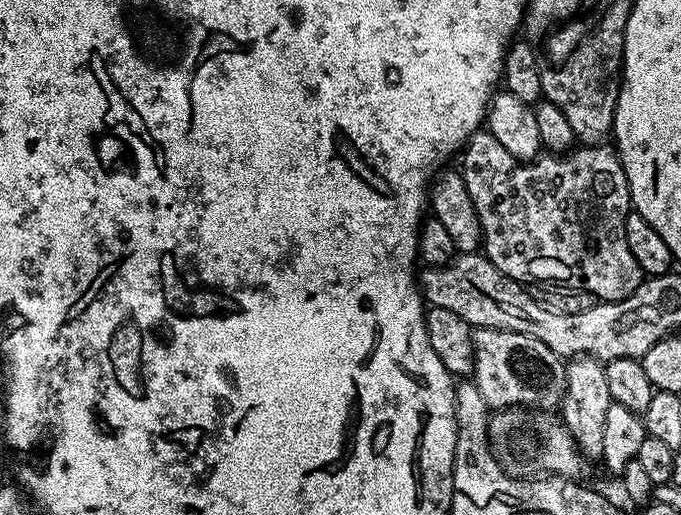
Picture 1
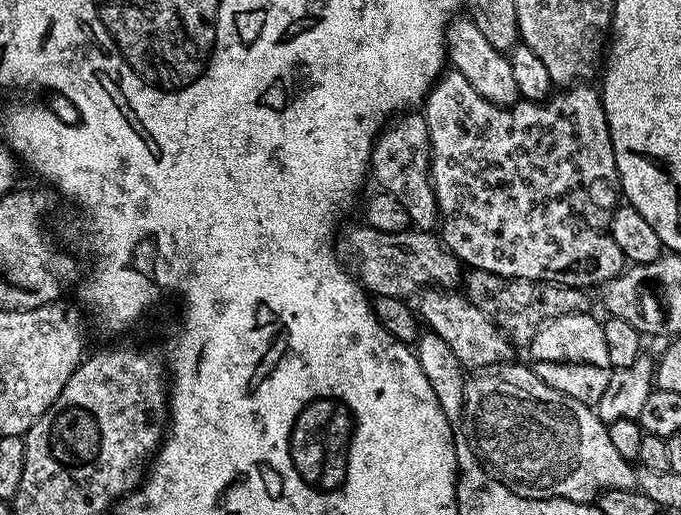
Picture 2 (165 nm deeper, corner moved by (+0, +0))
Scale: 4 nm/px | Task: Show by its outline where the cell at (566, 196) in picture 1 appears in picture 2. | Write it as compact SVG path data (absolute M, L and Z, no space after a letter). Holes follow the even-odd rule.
M455 70L445 71L440 79L433 84L431 92L426 97L426 103L423 105L422 115L428 124L432 142L430 171L432 188L436 191L436 201L440 207L438 235L444 247L458 257L461 265L481 272L493 272L495 276L549 280L555 284L565 284L585 290L591 289L591 284L602 286L607 280L613 280L624 271L626 261L622 250L618 250L618 242L614 242L611 230L612 213L618 207L620 175L616 169L612 135L604 113L604 101L597 89L595 92L594 89L588 87L592 86L580 82L575 86L568 86L557 91L543 102L521 99L511 106L505 106L482 98L482 94L478 94L474 90L474 86L470 86L470 82L466 82L463 74Z

